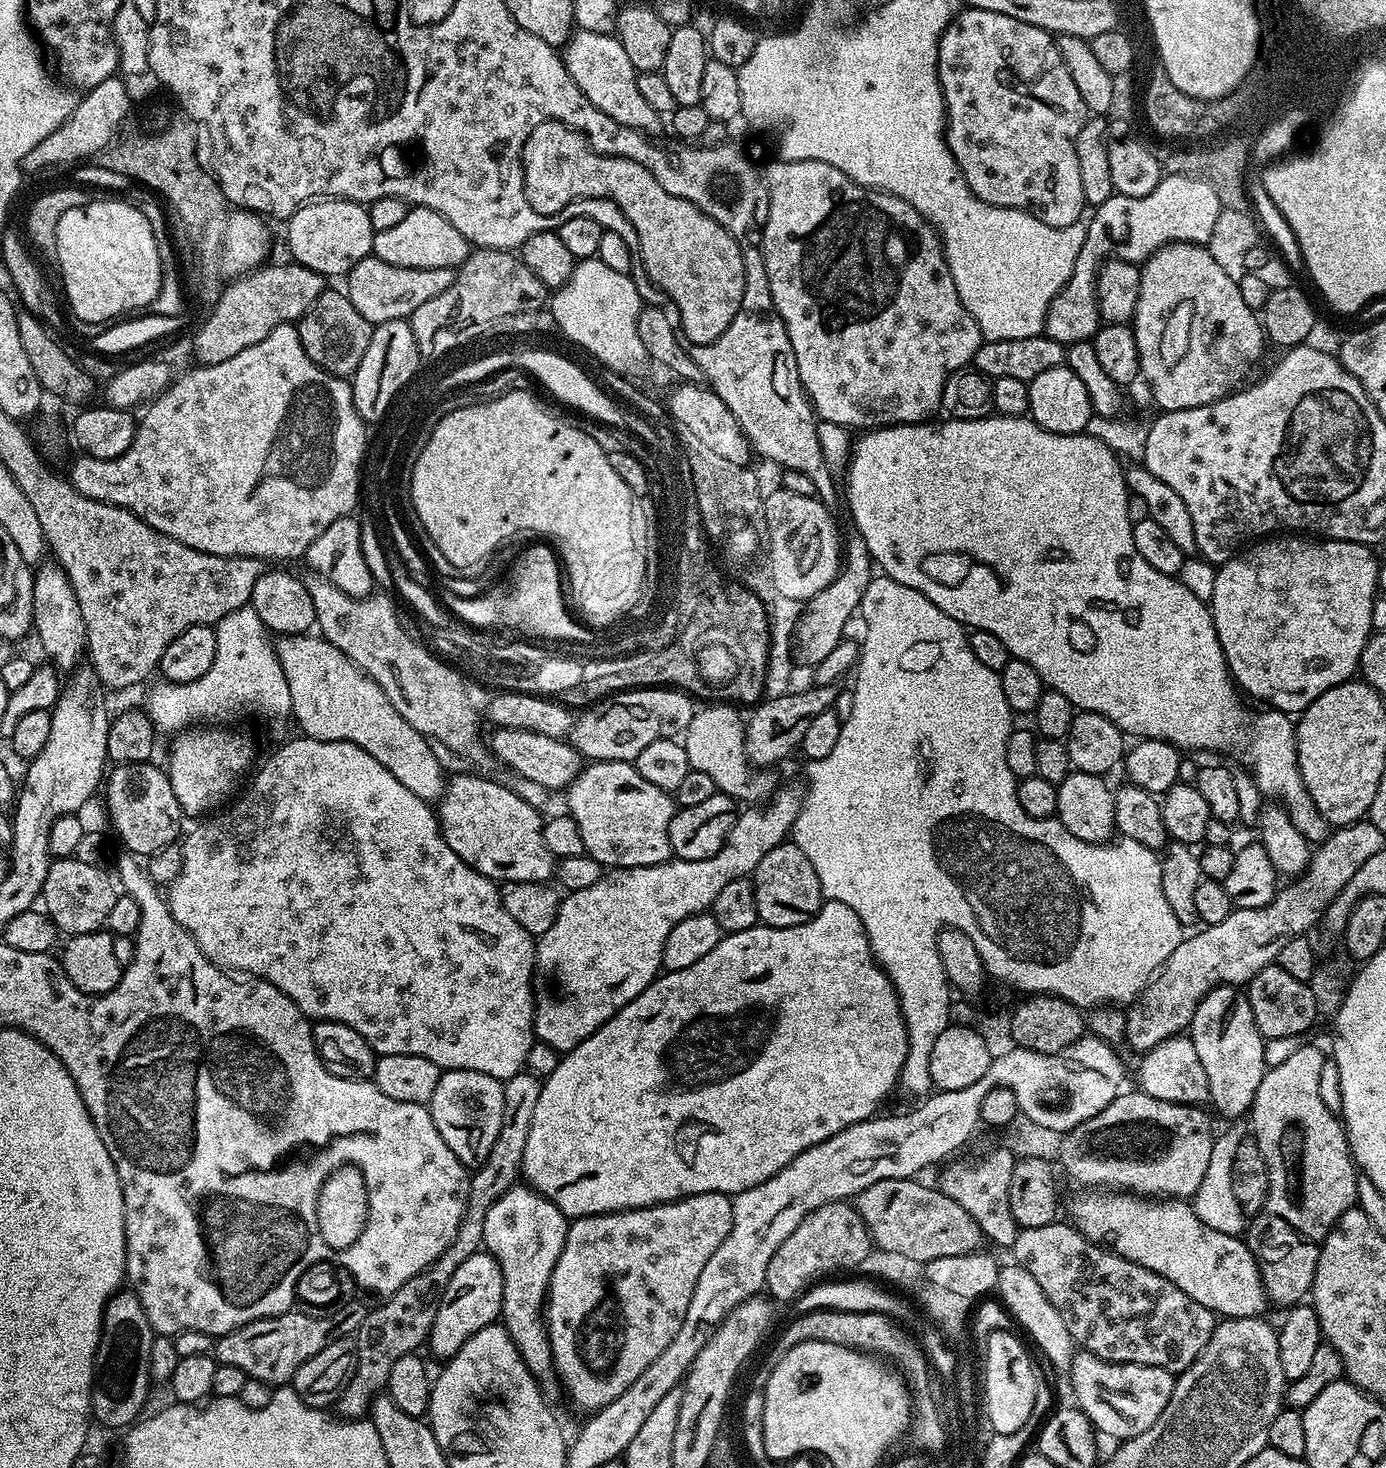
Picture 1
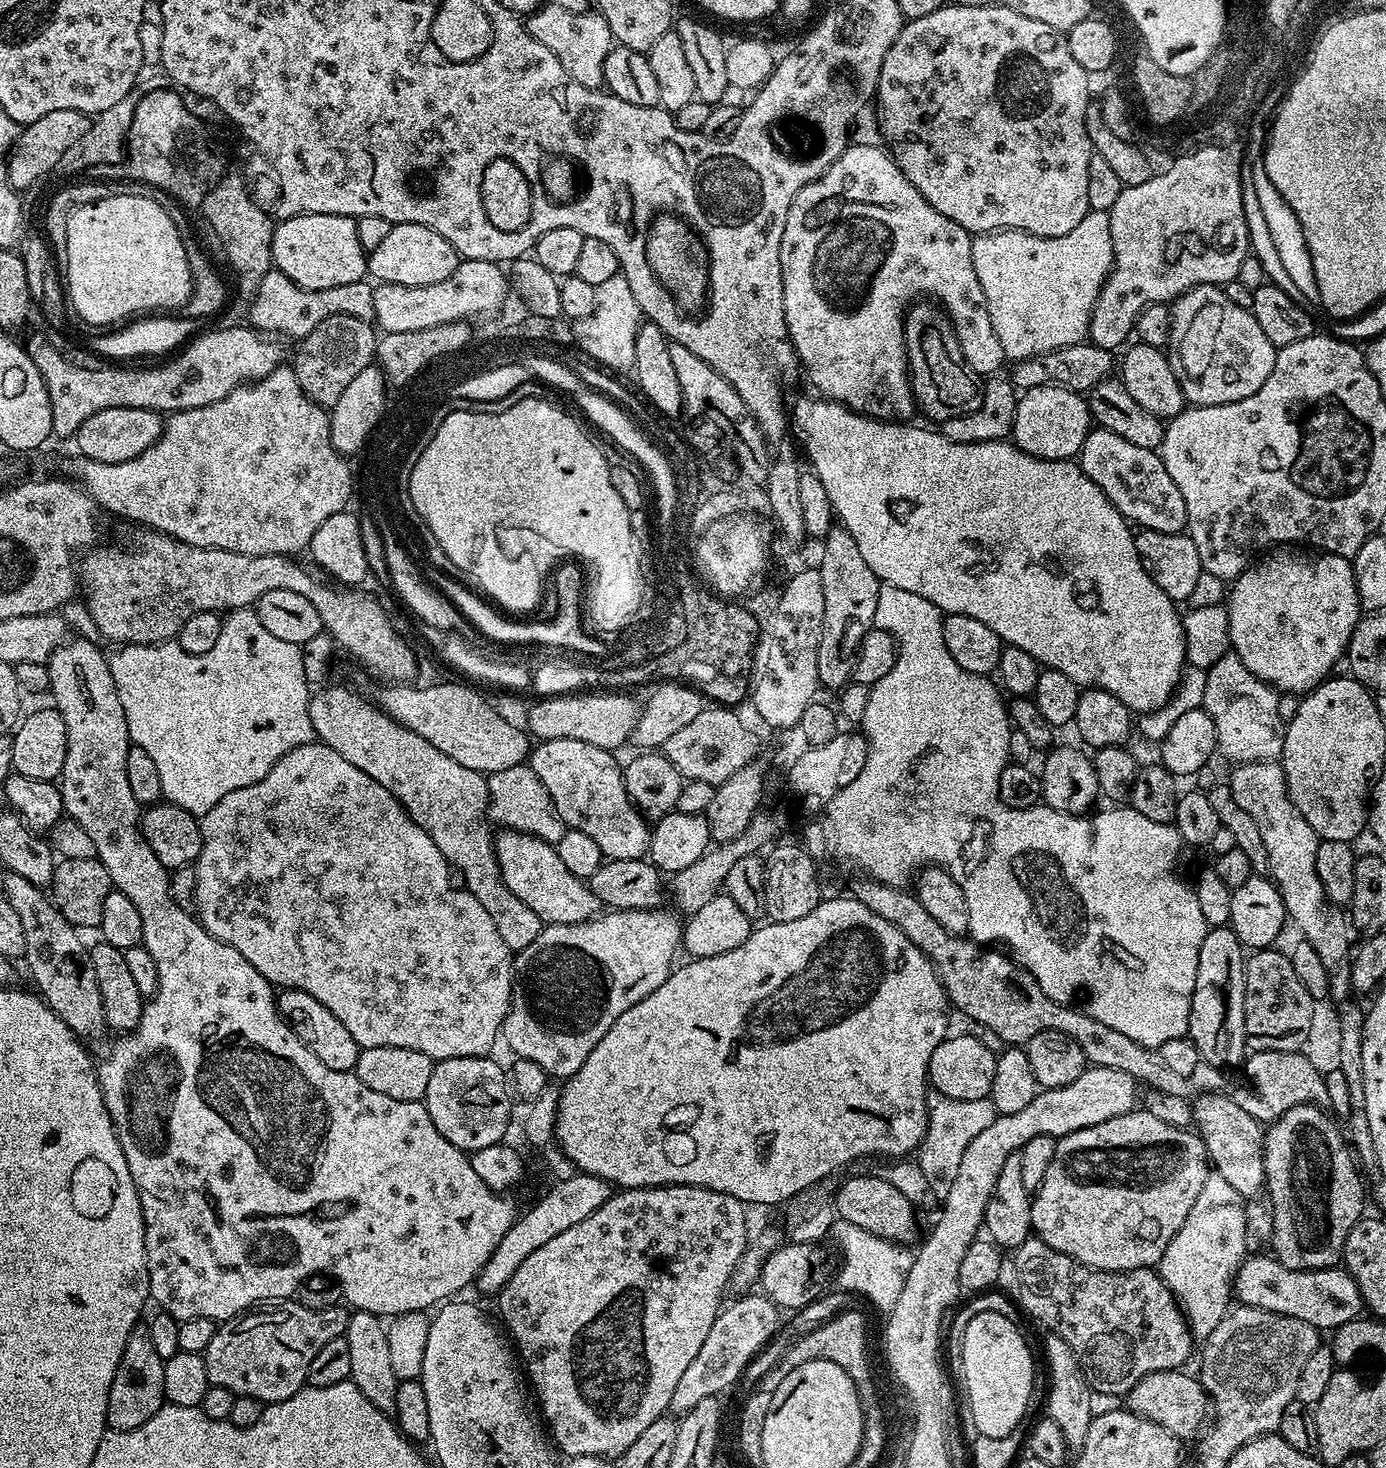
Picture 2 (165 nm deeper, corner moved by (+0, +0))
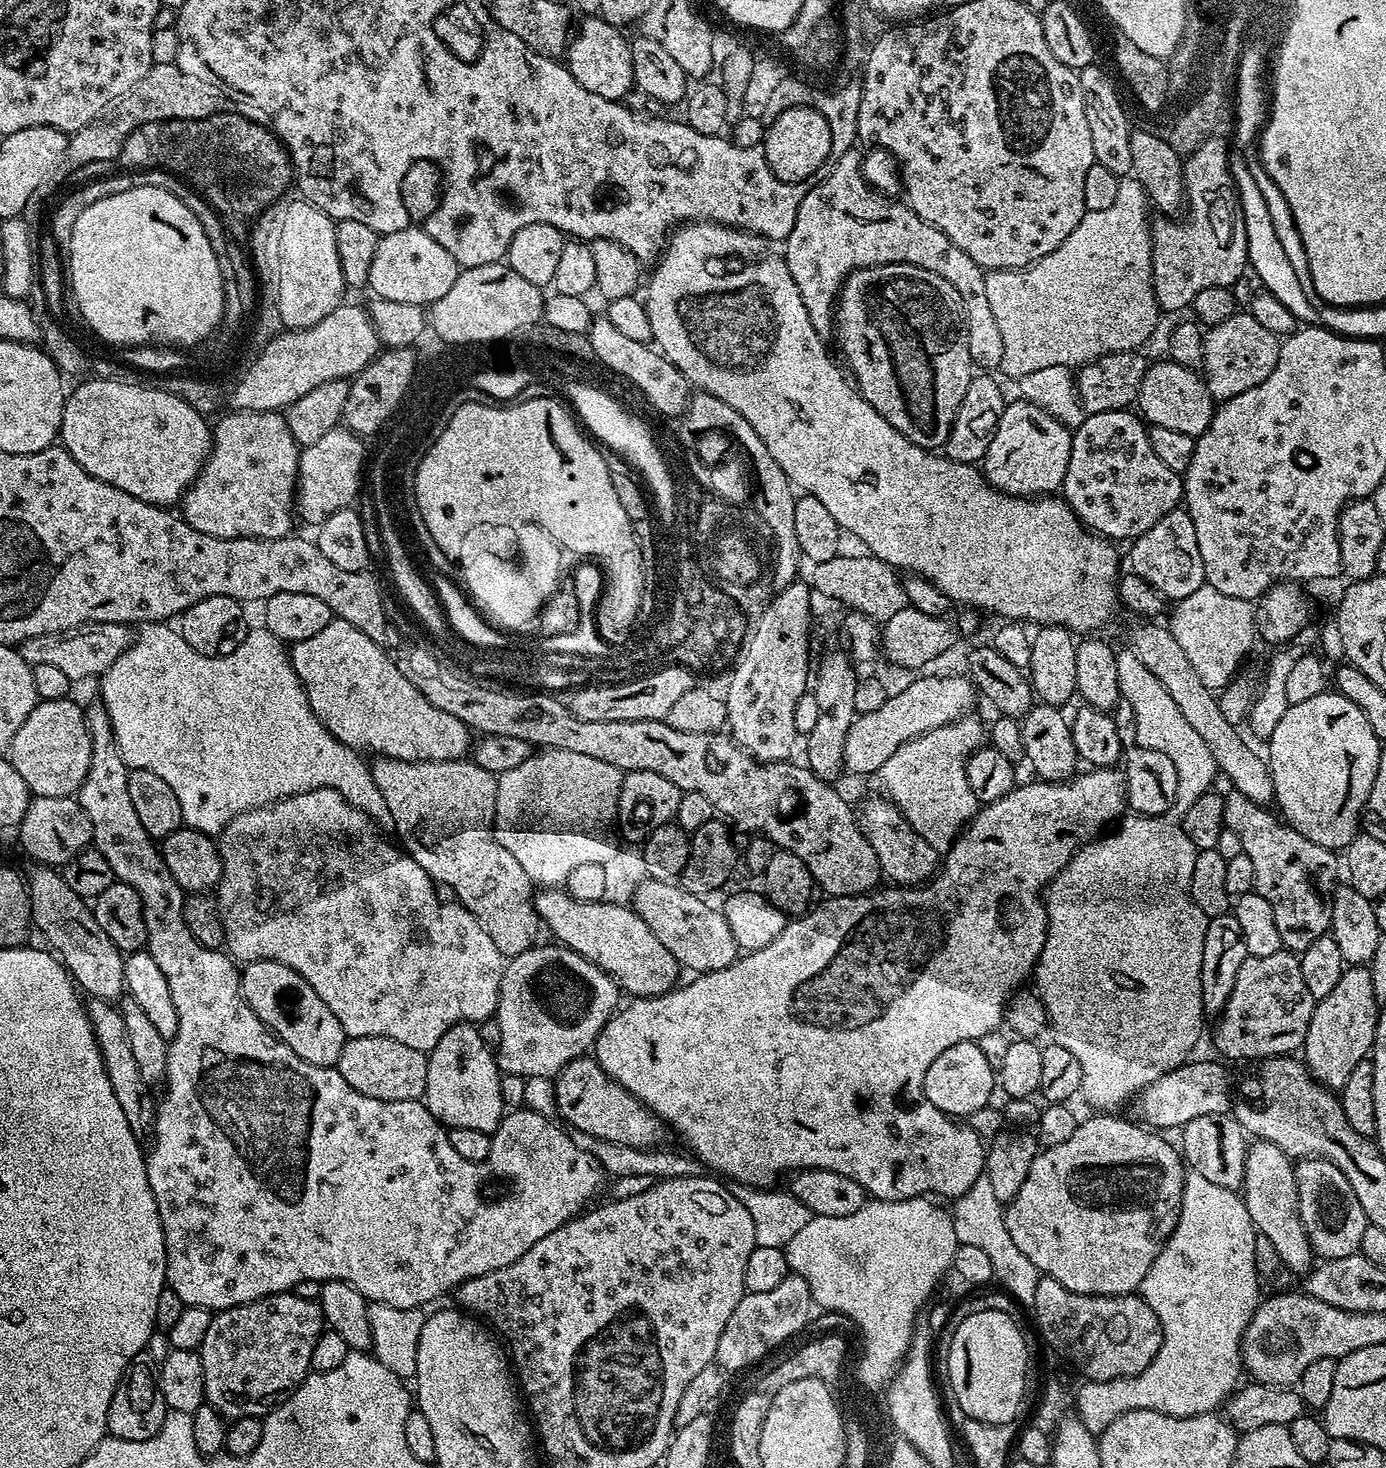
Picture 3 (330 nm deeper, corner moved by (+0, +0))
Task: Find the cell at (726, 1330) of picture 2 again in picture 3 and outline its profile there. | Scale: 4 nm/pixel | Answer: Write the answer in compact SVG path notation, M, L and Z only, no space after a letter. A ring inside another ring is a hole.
M790 1274L781 1284L774 1286L774 1290L748 1292L738 1302L738 1306L734 1306L734 1314L730 1314L730 1322L726 1322L722 1338L718 1338L715 1363L728 1374L740 1372L743 1368L758 1363L767 1352L786 1343L795 1332L800 1332L803 1328L805 1331L813 1312L812 1291L799 1274Z

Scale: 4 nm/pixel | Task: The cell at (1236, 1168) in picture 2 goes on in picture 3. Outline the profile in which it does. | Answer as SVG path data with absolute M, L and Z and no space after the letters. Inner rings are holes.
M1257 1139L1246 1154L1242 1199L1257 1233L1270 1238L1284 1266L1293 1274L1307 1273L1313 1267L1314 1253L1298 1210L1298 1182L1293 1157L1278 1150L1274 1142Z

